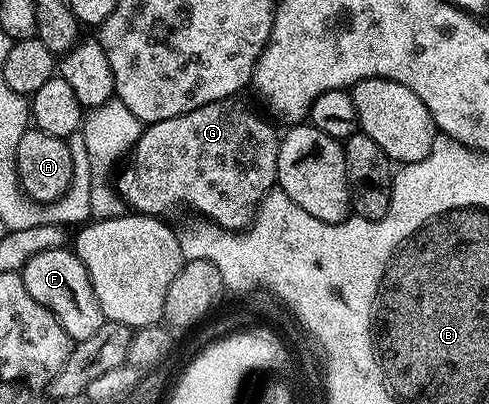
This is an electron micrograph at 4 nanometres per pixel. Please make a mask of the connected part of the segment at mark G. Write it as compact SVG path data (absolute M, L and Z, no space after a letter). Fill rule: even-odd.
M229 100L213 101L204 107L196 107L196 111L188 111L184 115L176 115L172 119L164 119L163 121L151 121L143 128L140 139L134 144L132 152L129 154L128 162L130 167L126 174L123 175L120 183L118 182L118 190L129 205L131 210L147 215L166 215L169 209L174 209L177 205L188 205L192 209L196 209L203 218L214 222L217 225L223 225L226 229L235 231L245 228L256 212L256 208L262 198L266 196L268 190L275 188L278 179L278 146L280 144L280 133L277 133L271 122L265 116L257 117L250 109L245 109L242 105L230 105Z

